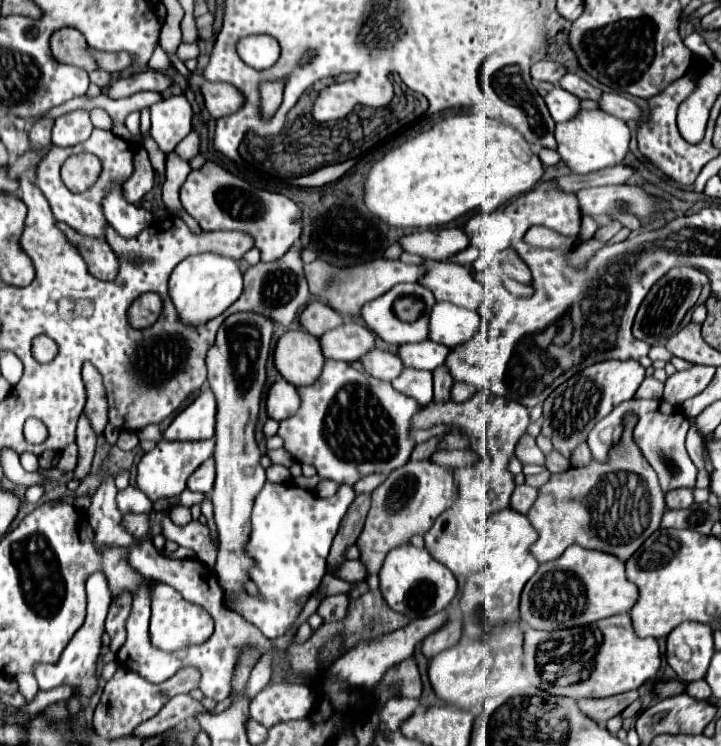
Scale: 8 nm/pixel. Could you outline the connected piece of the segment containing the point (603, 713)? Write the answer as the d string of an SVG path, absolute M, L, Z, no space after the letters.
M627 691L621 695L613 695L613 697L605 697L605 699L579 699L579 709L591 717L593 721L597 721L599 725L607 723L607 719L619 715L627 705L631 705L635 699L639 697L637 691Z

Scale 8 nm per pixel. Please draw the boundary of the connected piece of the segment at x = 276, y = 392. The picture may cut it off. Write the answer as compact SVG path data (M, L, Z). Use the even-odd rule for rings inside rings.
M275 381L267 391L267 415L275 421L283 421L285 417L291 417L299 409L299 395L297 389L287 381Z

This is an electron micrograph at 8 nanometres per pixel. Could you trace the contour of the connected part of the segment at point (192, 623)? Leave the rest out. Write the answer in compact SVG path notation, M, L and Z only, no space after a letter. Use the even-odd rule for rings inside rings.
M159 581L155 587L151 585L151 611L150 639L152 645L158 649L177 651L191 643L203 643L213 633L213 619L207 615L207 611L191 605L175 589L171 589L169 585L161 585Z

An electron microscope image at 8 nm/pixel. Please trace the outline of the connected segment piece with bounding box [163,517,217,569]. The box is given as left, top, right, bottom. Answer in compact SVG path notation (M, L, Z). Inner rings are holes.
M165 517L163 519L163 535L165 535L165 539L179 543L181 547L193 549L196 558L205 563L207 567L211 569L215 567L217 543L207 525L203 525L199 521L191 521L191 523L179 527L173 521L169 521L169 517Z

